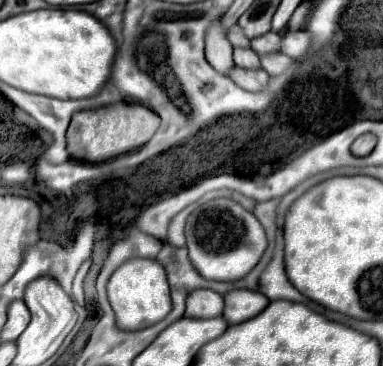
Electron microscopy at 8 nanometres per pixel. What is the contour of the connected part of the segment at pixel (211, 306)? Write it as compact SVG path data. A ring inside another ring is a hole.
M196 290L188 296L188 318L218 318L224 312L224 296L214 290Z

